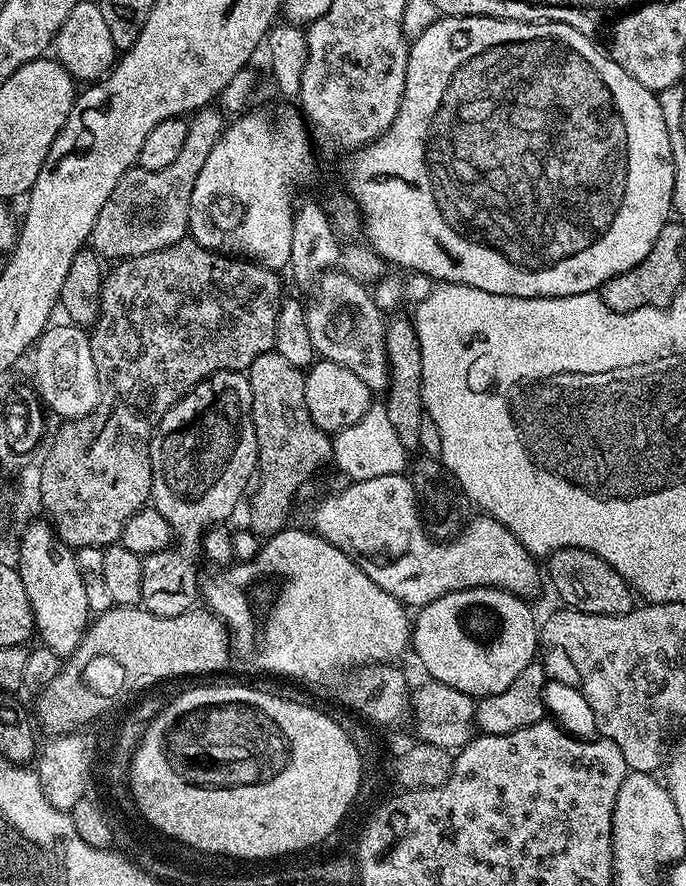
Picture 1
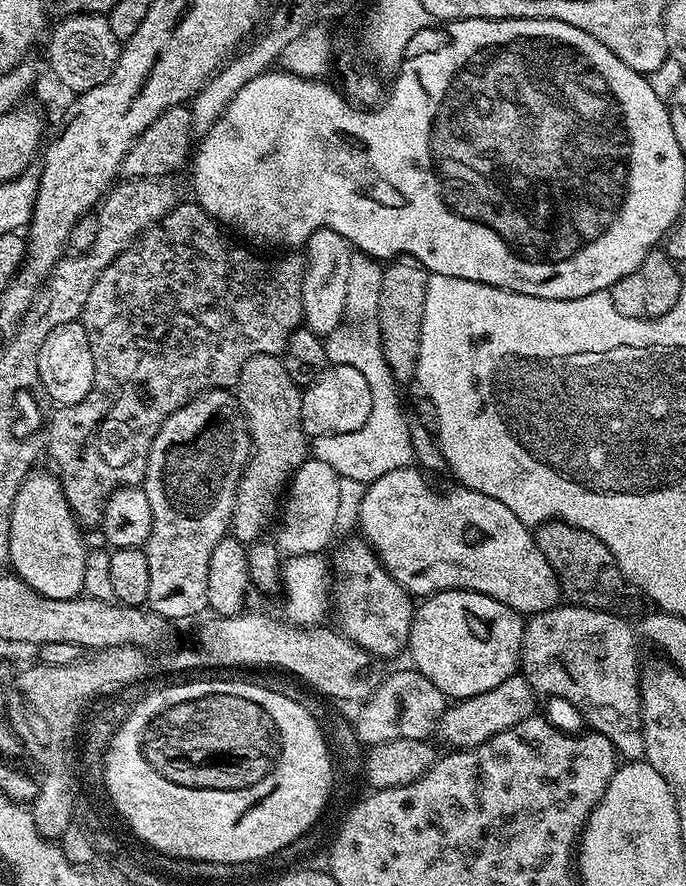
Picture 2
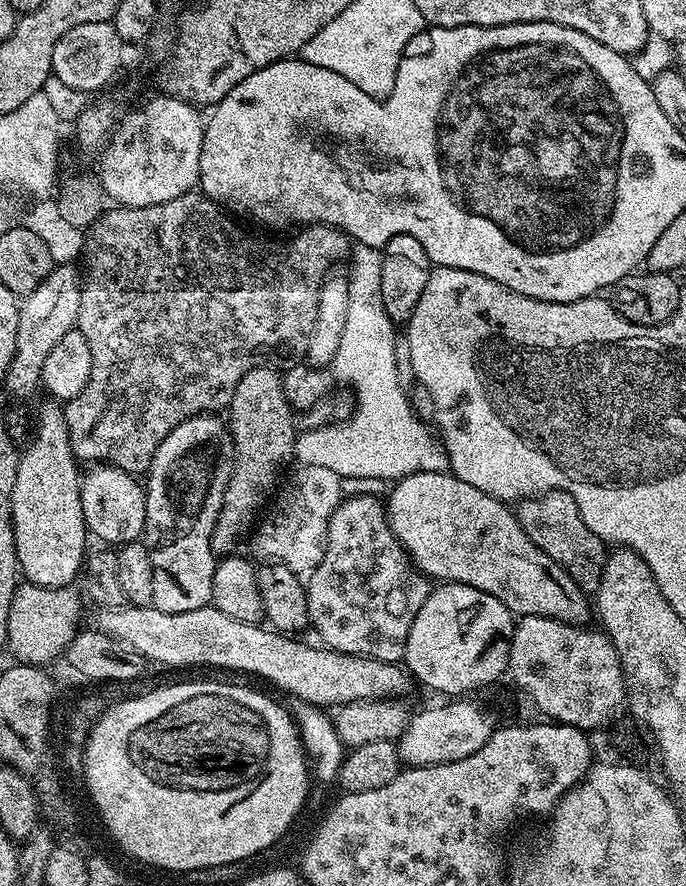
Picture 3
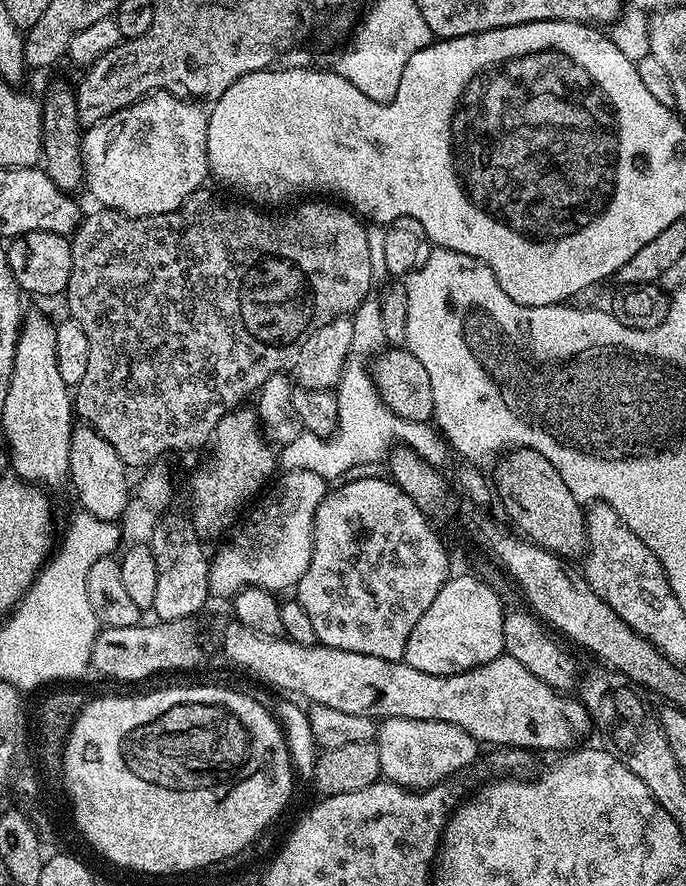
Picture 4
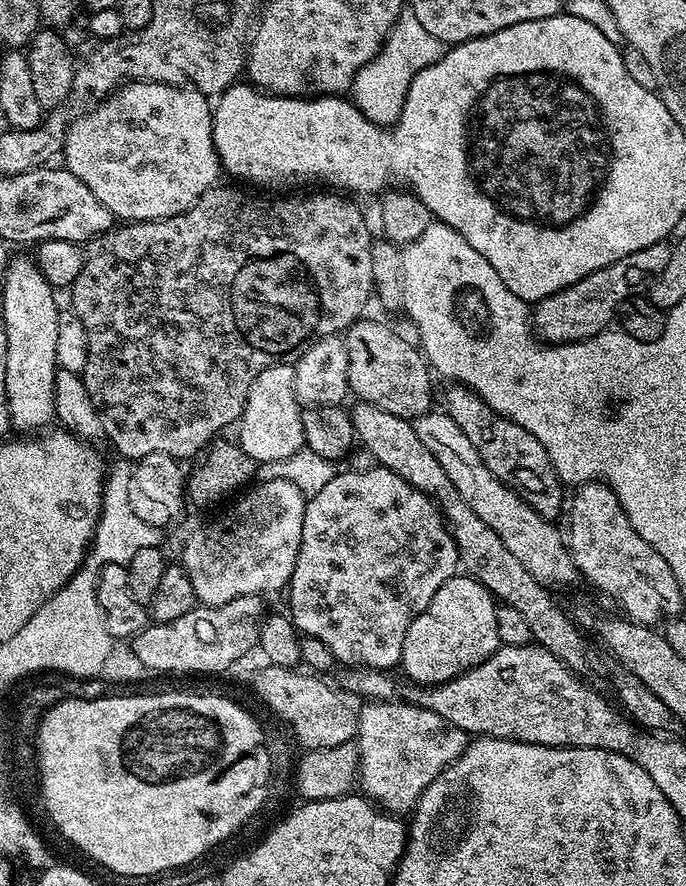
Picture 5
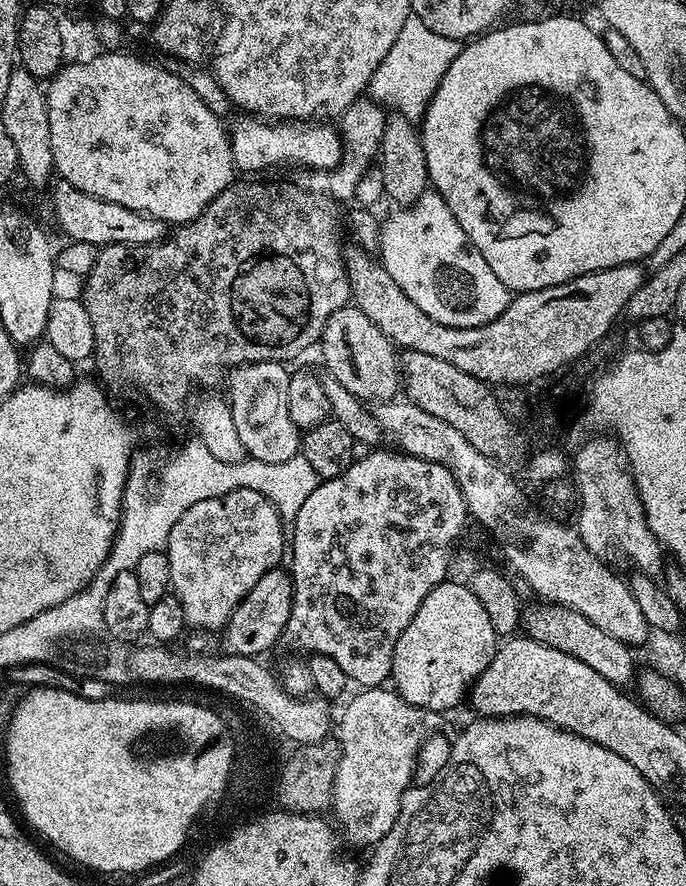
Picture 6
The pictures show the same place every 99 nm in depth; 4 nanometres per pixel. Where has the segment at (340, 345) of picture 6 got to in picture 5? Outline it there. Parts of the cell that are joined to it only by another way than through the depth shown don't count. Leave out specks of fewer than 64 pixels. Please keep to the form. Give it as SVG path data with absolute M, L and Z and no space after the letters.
M361 318L347 329L344 345L346 346L346 358L348 359L348 386L353 393L357 392L360 400L370 402L390 414L398 414L403 420L412 420L429 411L432 404L432 380L433 373L430 365L421 349L415 343L412 344L404 336L399 336L388 324L379 324L376 320Z

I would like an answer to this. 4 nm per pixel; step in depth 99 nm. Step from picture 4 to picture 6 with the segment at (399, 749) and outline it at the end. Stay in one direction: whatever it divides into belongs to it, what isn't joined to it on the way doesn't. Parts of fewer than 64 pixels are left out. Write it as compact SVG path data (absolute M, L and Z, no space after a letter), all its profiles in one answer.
M388 686L360 690L345 706L344 713L341 716L339 713L340 762L338 774L334 778L331 811L336 812L335 823L347 843L349 840L352 844L375 846L382 838L386 838L386 834L390 834L400 813L402 798L414 784L412 775L416 772L416 759L419 758L420 747L424 744L424 731L435 720L438 720L437 713L415 708Z

